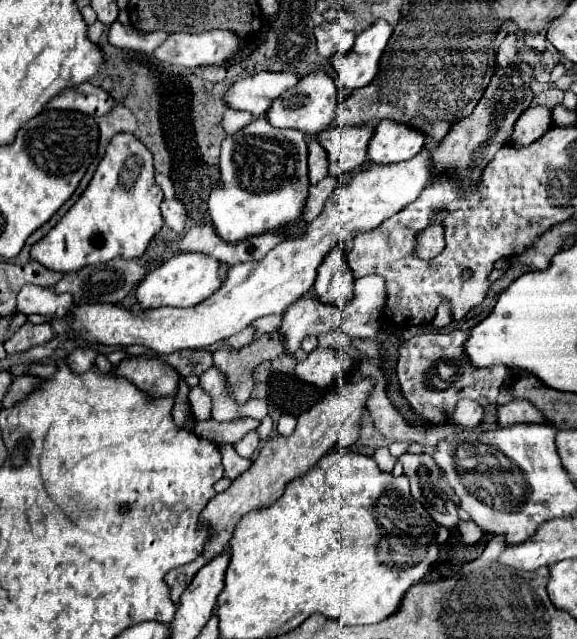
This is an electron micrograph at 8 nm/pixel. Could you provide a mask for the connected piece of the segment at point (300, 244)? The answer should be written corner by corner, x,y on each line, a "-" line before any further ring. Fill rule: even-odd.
423,149
417,157
391,165
369,165
353,175
349,183
341,183
337,191
327,199
325,209
317,219
307,225
307,231
301,239
285,239
275,249
271,249
259,261
247,261
233,265
229,271
229,279
203,303
189,309
173,309
161,307
157,311
131,313
117,305
77,305
73,307
71,295
55,295
51,289
25,285
17,295
17,313
23,315
47,315
47,317
63,317
73,313
73,323
69,331
77,331
79,339
103,343
103,345
143,345
153,349
155,353
173,353
181,349
207,349
209,345
223,341
245,327
257,317
265,317
271,313
281,315
293,299
309,293
317,267
321,265
325,253
355,237
359,231
369,231
381,225
391,215
399,213
405,205
413,203
421,189
429,185
433,177
433,157
431,149

